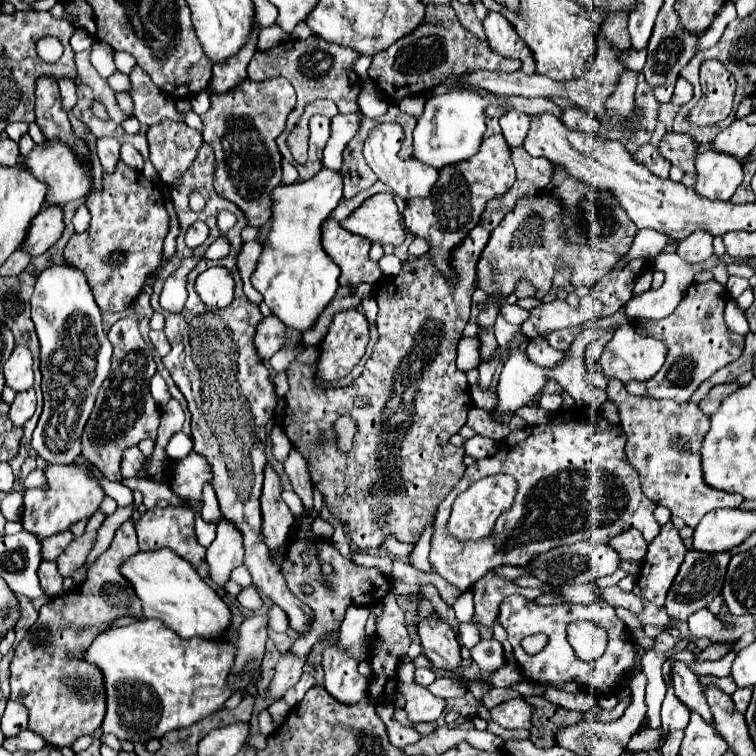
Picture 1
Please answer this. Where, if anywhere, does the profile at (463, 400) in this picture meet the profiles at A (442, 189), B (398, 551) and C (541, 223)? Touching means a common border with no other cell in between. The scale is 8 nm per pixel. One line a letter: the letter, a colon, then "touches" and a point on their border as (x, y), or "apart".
A: touches (472, 229)
B: touches (396, 539)
C: touches (495, 228)

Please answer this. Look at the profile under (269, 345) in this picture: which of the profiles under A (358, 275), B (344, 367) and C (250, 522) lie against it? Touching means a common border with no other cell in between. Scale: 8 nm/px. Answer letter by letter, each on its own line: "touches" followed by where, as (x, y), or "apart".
A: apart
B: apart
C: touches (254, 340)

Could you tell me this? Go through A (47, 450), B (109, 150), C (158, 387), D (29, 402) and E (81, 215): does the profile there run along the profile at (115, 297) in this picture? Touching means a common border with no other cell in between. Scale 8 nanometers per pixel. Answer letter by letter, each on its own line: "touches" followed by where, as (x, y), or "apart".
A: touches (87, 281)
B: touches (114, 169)
C: apart
D: apart
E: touches (89, 220)

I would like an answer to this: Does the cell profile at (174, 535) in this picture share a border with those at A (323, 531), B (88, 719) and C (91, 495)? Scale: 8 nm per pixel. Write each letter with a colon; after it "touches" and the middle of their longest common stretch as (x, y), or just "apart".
A: apart
B: touches (136, 536)
C: apart

